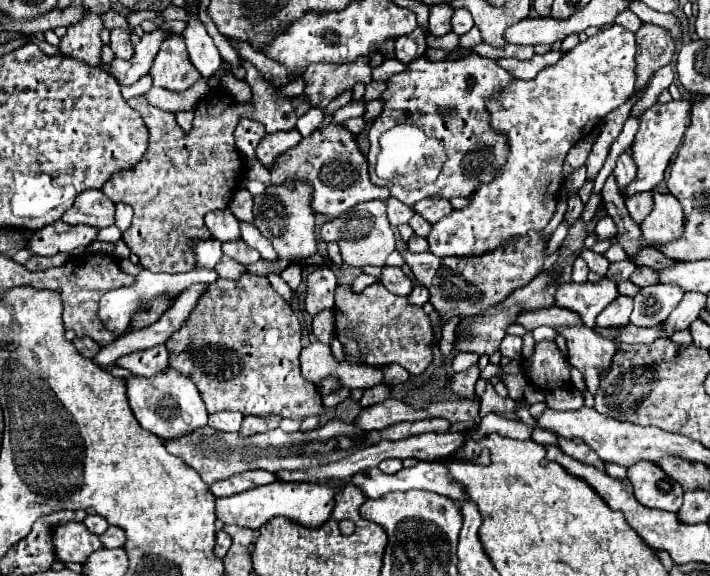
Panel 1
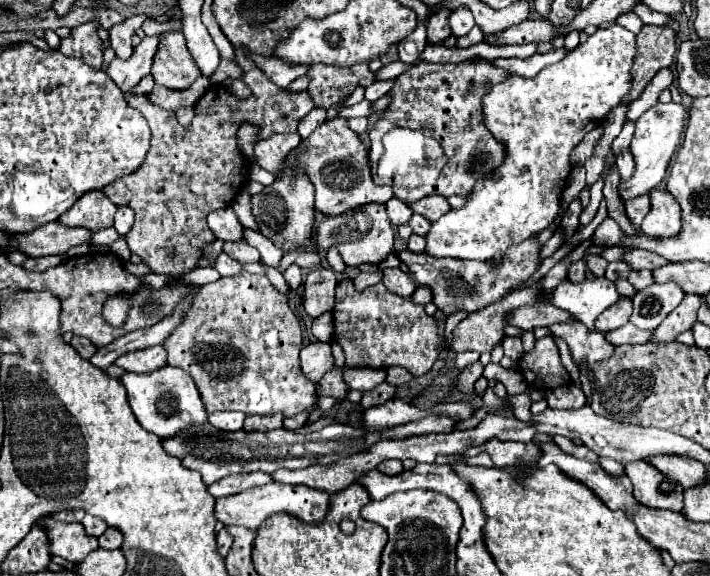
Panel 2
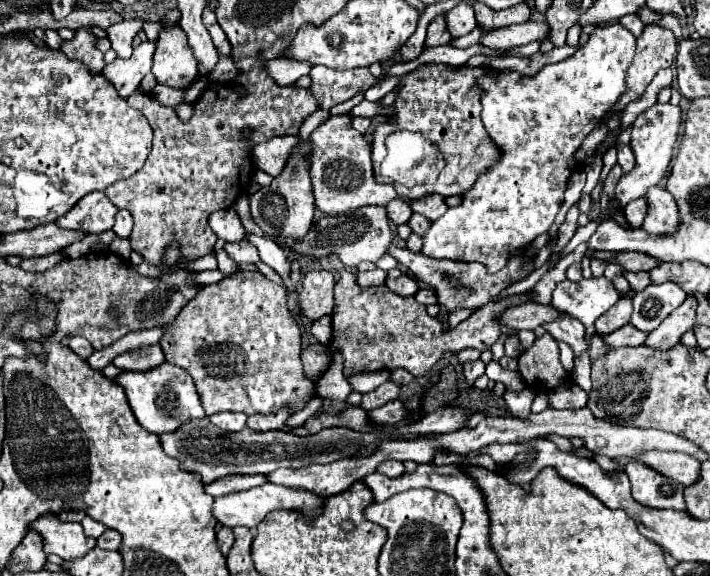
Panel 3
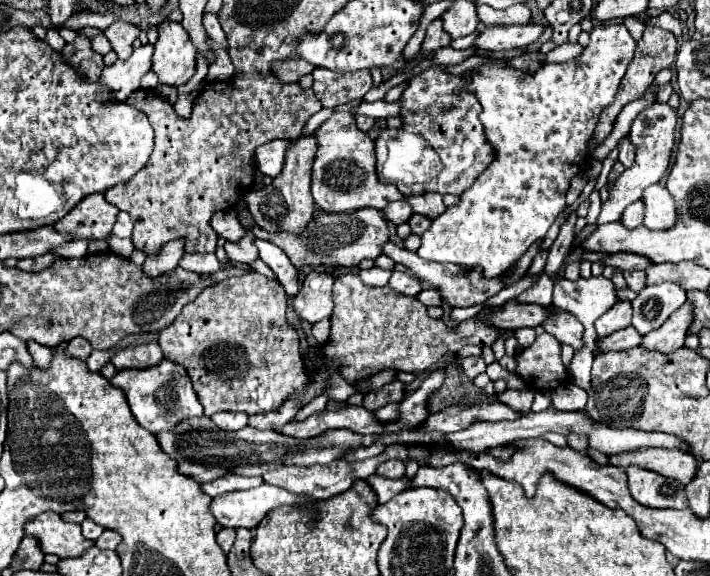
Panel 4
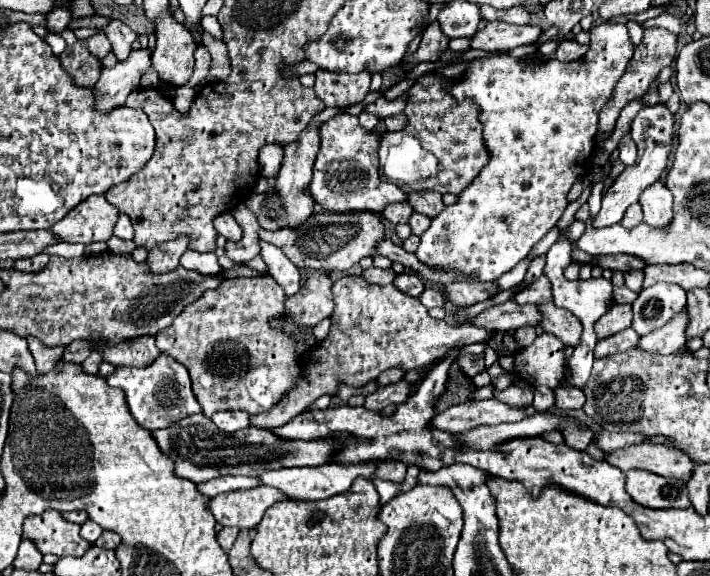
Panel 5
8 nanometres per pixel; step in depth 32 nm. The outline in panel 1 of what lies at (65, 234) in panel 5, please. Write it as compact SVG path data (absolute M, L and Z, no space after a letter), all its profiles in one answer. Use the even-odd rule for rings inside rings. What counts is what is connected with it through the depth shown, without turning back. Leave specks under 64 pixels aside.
M86 190L74 200L72 208L62 216L62 222L106 228L114 224L114 202L110 202L100 190Z

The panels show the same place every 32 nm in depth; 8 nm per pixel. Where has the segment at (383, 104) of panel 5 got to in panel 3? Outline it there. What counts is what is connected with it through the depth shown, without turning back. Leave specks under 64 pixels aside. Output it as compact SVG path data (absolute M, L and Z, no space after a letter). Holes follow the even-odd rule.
M362 100L358 106L354 106L354 108L352 108L350 112L346 112L346 114L350 114L350 116L368 116L368 118L372 118L372 116L376 116L376 114L382 114L382 116L394 114L394 108L392 108L392 106L380 106L378 102Z

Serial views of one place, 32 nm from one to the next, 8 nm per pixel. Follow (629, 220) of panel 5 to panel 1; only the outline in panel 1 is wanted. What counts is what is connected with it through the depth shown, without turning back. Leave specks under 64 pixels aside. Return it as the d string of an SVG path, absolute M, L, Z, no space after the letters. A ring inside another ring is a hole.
M642 192L642 194L634 194L630 198L626 198L626 208L630 212L630 216L642 224L642 220L650 214L650 210L654 208L654 200L652 200L652 192Z

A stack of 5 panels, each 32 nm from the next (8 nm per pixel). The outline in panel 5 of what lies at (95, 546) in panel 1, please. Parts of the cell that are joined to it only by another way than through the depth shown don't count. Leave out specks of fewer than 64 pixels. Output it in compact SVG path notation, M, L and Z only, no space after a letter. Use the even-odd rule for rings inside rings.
M46 510L26 518L26 538L36 544L42 554L82 556L92 544L80 536L80 526L66 522L60 512Z

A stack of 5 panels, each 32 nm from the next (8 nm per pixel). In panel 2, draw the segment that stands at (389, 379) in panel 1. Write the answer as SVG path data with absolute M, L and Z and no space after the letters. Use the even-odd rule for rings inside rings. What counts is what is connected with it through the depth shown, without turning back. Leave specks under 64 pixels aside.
M392 366L392 368L386 370L386 382L392 384L392 386L400 386L400 384L408 382L410 378L412 378L412 374L408 370L402 370L400 366L396 366L396 368Z

